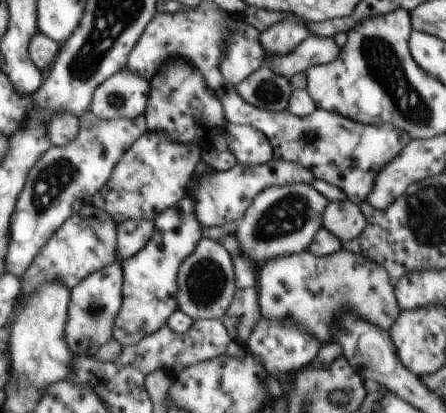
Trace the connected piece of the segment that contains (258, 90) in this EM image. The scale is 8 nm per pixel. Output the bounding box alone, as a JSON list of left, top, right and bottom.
[236,66,293,111]

